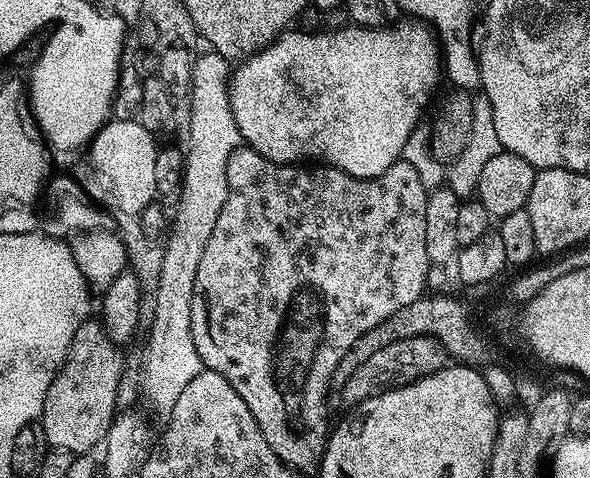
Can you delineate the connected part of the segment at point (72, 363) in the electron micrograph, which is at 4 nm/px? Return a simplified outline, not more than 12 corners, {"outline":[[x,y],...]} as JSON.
{"outline":[[79,325],[45,396],[48,447],[78,456],[117,417],[124,351]]}

